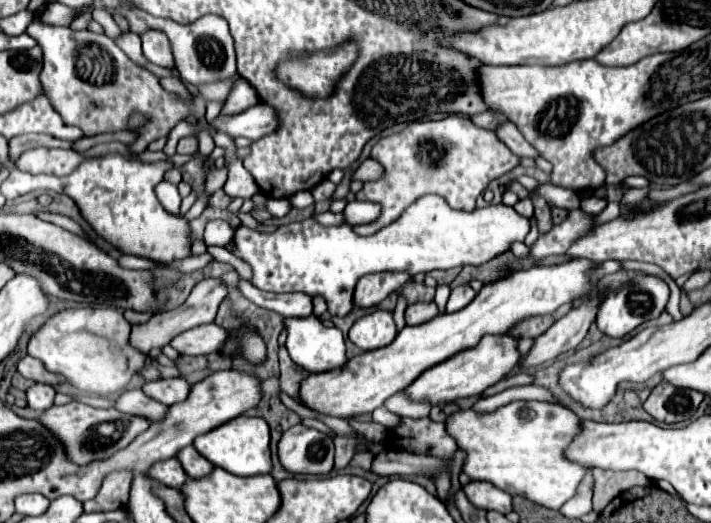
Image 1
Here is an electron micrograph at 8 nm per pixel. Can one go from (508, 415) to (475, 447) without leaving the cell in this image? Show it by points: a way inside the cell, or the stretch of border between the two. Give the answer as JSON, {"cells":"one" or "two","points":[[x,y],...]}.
{"cells":"one","points":[[498,439]]}

